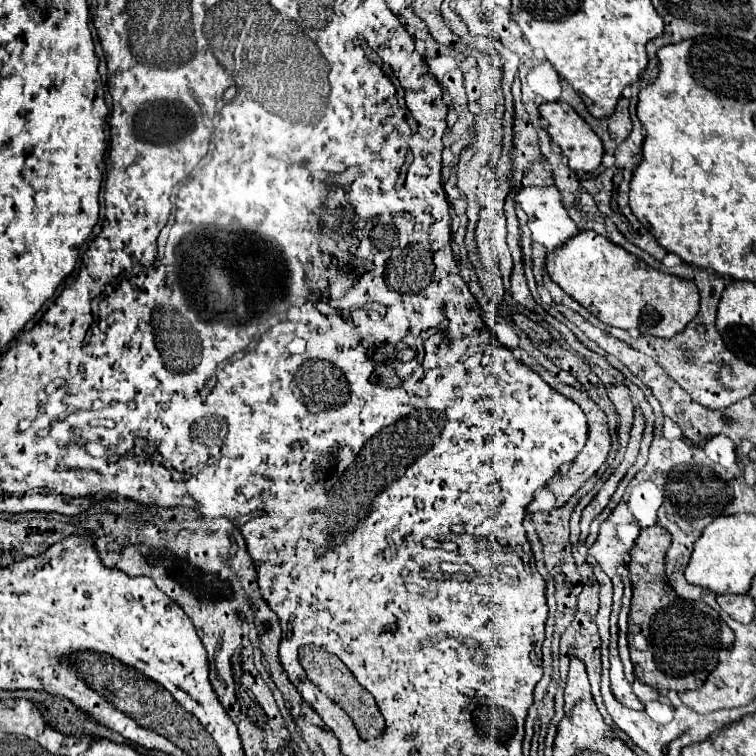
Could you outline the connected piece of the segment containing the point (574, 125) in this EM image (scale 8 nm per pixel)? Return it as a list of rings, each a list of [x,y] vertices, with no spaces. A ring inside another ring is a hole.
[[[546,102],[540,106],[540,116],[548,122],[548,134],[554,144],[560,146],[562,154],[568,158],[568,166],[574,172],[594,172],[600,166],[604,148],[602,140],[592,132],[592,128],[574,112],[566,102]]]

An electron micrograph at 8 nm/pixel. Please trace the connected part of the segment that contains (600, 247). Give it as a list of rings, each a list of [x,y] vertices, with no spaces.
[[[582,230],[562,244],[562,248],[548,252],[546,272],[566,294],[580,302],[598,320],[624,330],[636,328],[642,334],[670,338],[686,328],[700,308],[698,288],[690,280],[662,274],[590,230]]]

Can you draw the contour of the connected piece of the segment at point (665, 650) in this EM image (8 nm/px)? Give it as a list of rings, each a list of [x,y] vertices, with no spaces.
[[[654,524],[640,530],[640,536],[630,552],[630,636],[634,632],[640,632],[648,640],[648,648],[644,652],[630,644],[630,660],[640,682],[656,690],[686,692],[702,686],[702,682],[718,662],[718,652],[722,648],[730,648],[730,644],[734,642],[734,632],[718,616],[718,612],[704,602],[692,602],[674,596],[664,576],[664,554],[668,546],[670,534],[662,526]]]

